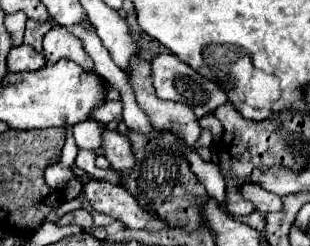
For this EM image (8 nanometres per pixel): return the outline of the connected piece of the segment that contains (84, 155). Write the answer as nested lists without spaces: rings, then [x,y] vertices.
[[[78,150],[78,156],[76,156],[76,166],[82,168],[84,172],[96,176],[96,178],[104,178],[104,180],[110,180],[112,184],[120,184],[118,180],[118,174],[116,172],[110,172],[110,170],[102,170],[94,164],[94,158],[96,154],[90,152],[90,150]]]

